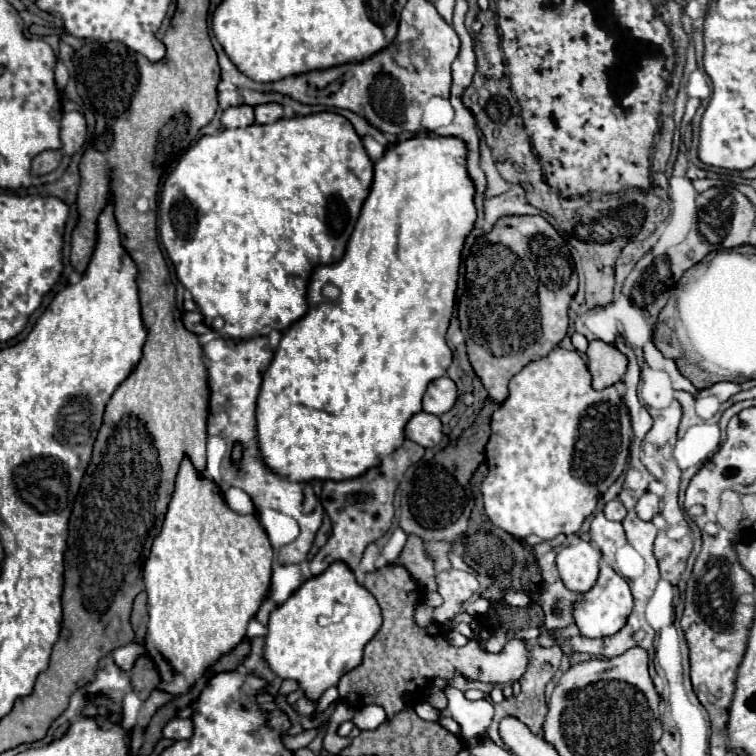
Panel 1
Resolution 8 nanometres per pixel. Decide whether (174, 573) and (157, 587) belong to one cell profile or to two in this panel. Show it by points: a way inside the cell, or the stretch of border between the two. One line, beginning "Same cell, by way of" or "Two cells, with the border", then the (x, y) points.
Same cell, by way of (162, 575)

